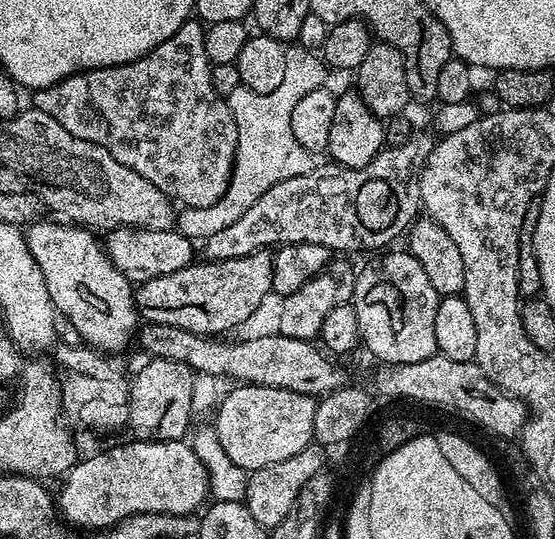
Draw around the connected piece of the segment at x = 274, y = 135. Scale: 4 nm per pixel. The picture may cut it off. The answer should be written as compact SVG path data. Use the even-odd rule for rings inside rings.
M302 46L293 47L286 53L283 79L279 82L278 89L261 95L239 86L228 96L237 132L237 157L228 190L224 192L223 198L219 198L219 202L212 203L211 206L184 207L175 222L181 235L192 240L204 240L217 234L237 222L271 185L286 181L287 178L302 176L314 169L312 153L293 134L291 113L304 94L326 85L329 68L314 51Z

